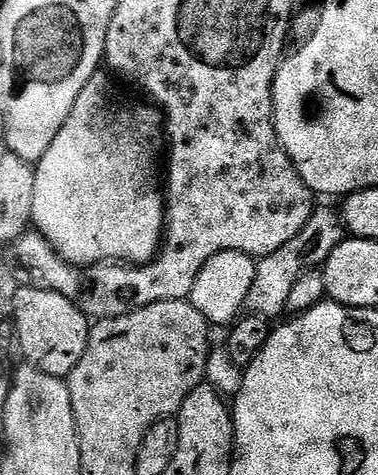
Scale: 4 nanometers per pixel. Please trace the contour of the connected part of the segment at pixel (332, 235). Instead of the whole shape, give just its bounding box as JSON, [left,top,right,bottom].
[245,209,346,319]

